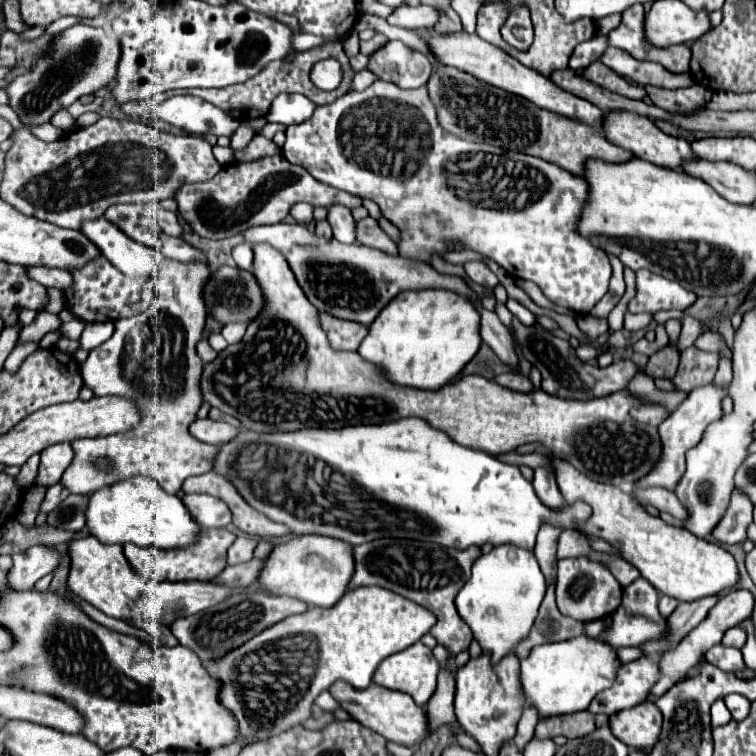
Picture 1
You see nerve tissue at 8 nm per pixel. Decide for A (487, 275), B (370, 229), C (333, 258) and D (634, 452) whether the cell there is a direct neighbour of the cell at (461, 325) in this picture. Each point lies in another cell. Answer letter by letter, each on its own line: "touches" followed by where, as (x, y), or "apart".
A: apart
B: apart
C: touches (442, 288)
D: touches (398, 383)

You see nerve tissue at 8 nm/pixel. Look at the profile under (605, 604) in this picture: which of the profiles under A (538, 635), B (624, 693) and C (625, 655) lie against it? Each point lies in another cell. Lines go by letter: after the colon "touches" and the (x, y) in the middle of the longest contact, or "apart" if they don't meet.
A: touches (560, 611)
B: apart
C: apart

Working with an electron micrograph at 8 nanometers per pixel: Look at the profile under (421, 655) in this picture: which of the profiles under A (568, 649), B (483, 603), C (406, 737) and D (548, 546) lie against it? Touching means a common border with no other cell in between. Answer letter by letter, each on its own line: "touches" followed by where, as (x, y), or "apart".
A: apart
B: apart
C: touches (398, 690)
D: apart

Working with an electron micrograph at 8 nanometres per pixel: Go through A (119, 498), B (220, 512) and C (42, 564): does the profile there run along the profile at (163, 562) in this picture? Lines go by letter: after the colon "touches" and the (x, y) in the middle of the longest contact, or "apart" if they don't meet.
A: touches (163, 548)
B: touches (216, 527)
C: apart

